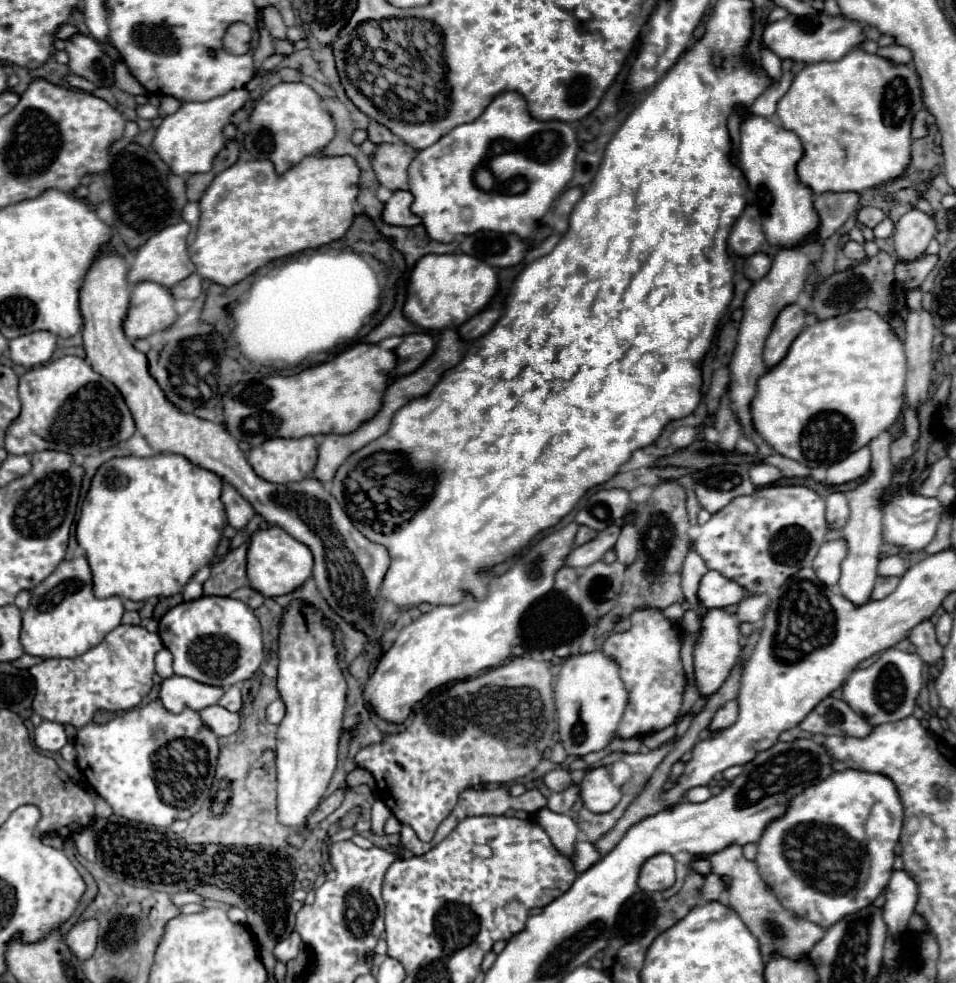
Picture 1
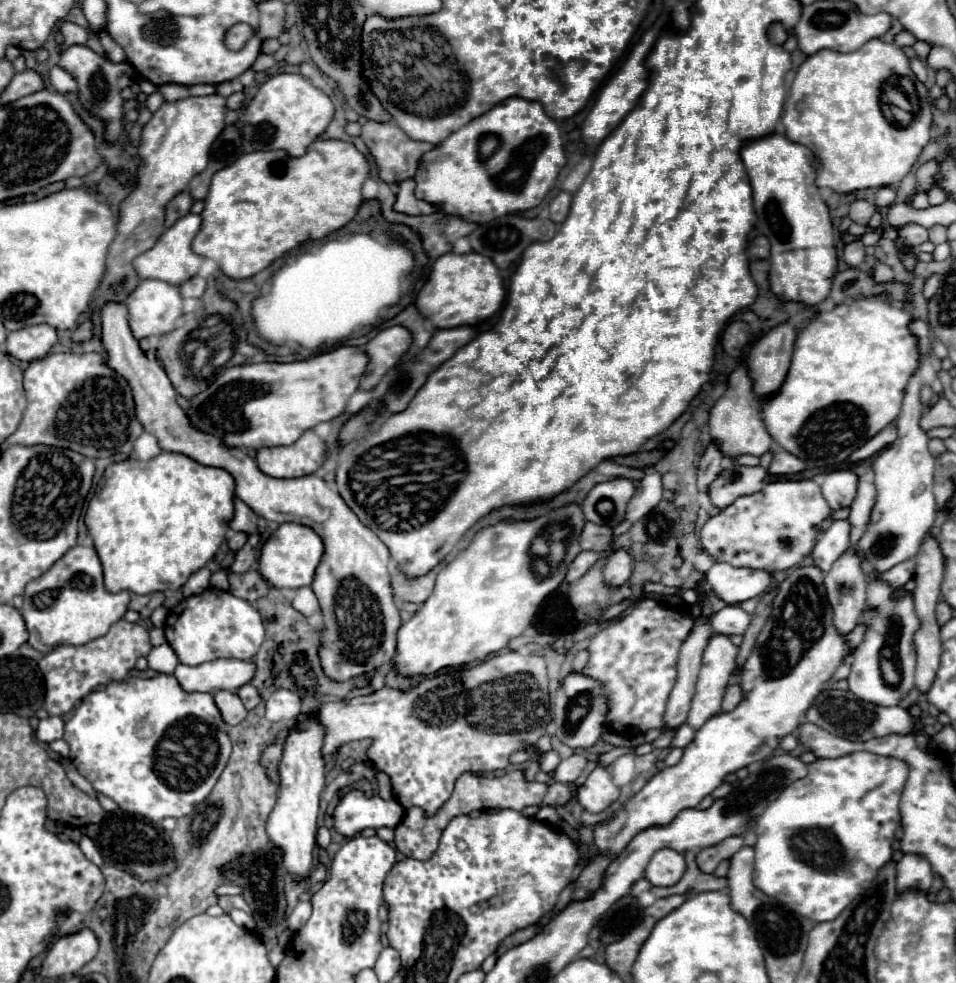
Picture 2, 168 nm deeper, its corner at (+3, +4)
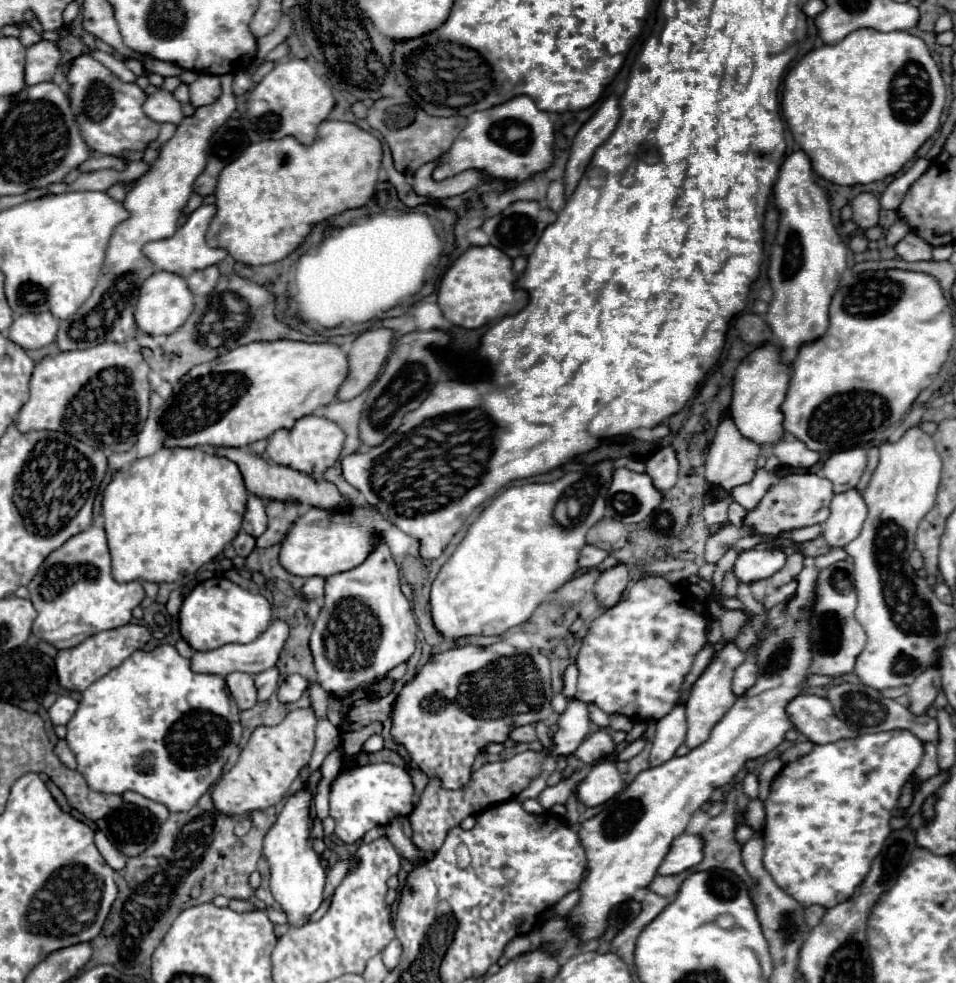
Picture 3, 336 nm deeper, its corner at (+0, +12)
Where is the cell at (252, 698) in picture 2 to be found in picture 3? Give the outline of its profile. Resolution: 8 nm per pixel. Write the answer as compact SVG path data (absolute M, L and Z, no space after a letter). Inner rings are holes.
M277 668L255 674L255 688L257 688L257 700L259 702L265 702L265 700L271 698L271 694L277 688L277 680L279 680Z

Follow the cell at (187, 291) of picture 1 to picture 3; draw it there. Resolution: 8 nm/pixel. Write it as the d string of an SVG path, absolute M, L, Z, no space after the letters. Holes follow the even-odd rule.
M209 266L209 268L205 268L205 270L193 272L193 274L187 278L187 286L191 288L193 294L205 296L205 294L209 294L209 292L215 288L217 280L219 280L219 270L217 270L217 266Z

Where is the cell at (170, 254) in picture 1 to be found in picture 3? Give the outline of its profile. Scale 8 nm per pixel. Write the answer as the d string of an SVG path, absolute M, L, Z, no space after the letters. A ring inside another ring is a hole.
M199 206L183 226L177 228L177 232L171 236L171 238L165 238L165 240L157 240L157 242L149 242L143 246L143 254L153 262L155 270L165 270L165 272L173 272L173 274L179 274L183 278L187 278L191 272L195 270L203 270L207 266L213 266L217 262L221 262L227 252L221 250L221 248L209 248L207 242L205 242L205 230L211 222L215 214L215 206Z

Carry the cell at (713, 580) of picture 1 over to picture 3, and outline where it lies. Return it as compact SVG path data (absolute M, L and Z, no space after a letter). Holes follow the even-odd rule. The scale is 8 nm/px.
M745 550L739 554L733 574L743 584L753 584L757 580L771 578L785 564L785 554L781 550Z

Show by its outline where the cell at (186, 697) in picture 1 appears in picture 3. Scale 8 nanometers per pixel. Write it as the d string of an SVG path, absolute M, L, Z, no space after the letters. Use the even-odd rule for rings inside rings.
M273 622L255 642L251 644L225 644L221 648L215 650L207 650L207 652L195 652L191 656L191 670L193 672L211 672L217 676L227 676L231 672L247 672L247 674L259 674L267 668L273 668L279 652L283 648L283 642L289 636L289 626L285 622Z

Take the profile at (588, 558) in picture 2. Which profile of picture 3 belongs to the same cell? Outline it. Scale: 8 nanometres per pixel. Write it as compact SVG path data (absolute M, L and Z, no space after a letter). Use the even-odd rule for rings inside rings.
M585 546L579 556L579 568L593 568L607 558L607 552L595 546Z

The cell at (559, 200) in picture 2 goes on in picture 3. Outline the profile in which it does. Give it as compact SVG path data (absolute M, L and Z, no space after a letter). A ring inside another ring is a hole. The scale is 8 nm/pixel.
M561 180L551 182L549 192L547 192L547 200L549 200L551 210L559 212L559 210L565 206L565 198L567 198L567 196L565 196L565 184L563 184Z

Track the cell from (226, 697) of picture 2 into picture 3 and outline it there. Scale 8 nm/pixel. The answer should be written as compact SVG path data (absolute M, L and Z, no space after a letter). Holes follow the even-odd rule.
M233 672L225 678L233 700L237 702L239 710L249 710L257 704L257 690L253 684L253 676L251 674L243 674L243 672Z

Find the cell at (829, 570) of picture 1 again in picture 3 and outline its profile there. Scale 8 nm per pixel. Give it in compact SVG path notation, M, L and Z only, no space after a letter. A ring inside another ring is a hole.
M857 490L837 494L831 500L831 516L823 524L823 536L829 548L843 548L859 536L863 520L867 516L867 506Z

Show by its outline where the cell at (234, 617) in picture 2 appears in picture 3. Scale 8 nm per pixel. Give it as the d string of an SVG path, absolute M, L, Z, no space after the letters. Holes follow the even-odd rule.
M209 578L197 584L179 610L179 630L193 650L215 650L223 644L249 644L271 624L271 604L265 596L243 590L227 578Z

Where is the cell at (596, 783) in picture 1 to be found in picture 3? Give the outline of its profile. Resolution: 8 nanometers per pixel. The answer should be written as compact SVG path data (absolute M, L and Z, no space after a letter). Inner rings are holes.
M599 762L581 780L577 796L585 806L599 806L599 804L611 800L623 788L625 788L625 782L621 780L621 774L615 768L615 764L613 762Z

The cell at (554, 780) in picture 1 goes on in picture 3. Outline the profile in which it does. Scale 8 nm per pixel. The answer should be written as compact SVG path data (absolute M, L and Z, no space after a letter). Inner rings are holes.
M599 730L595 734L591 734L589 738L585 738L579 748L573 752L583 764L591 764L597 758L609 754L613 750L613 742L611 742L611 732L609 730Z

